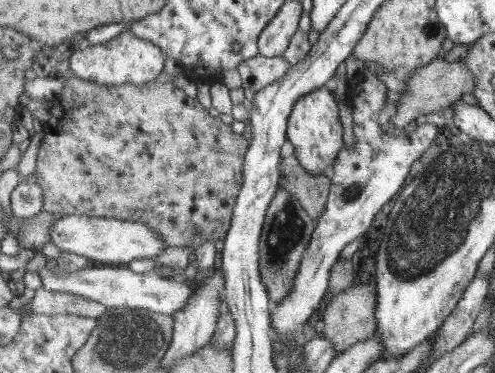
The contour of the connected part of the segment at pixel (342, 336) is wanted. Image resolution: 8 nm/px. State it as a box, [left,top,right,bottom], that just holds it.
[320,283,378,354]

